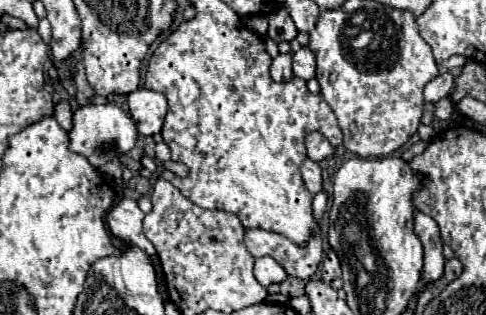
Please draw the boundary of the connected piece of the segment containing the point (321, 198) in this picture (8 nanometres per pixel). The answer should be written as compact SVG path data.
M321 191L313 197L313 217L315 217L315 223L321 221L323 213L325 213L325 205L327 205L327 193Z

